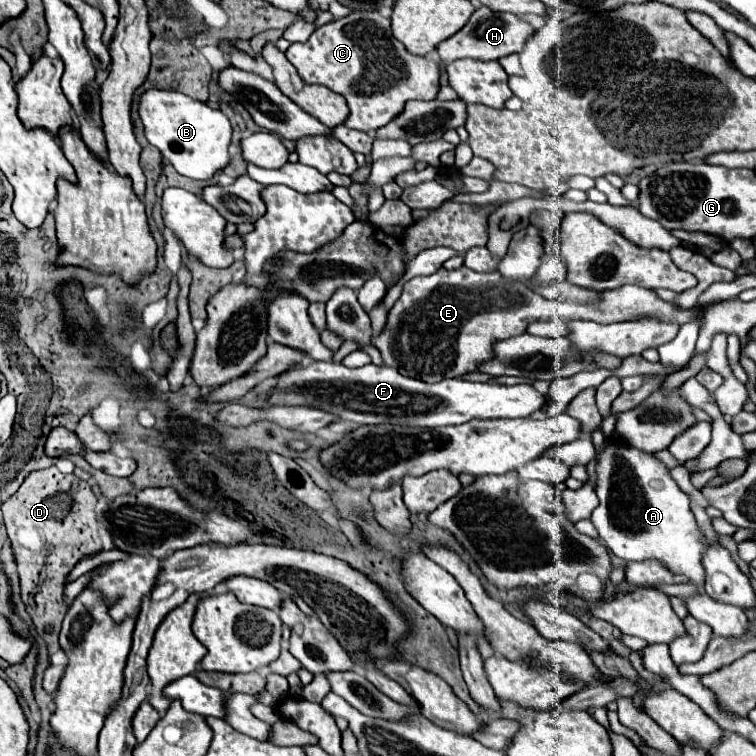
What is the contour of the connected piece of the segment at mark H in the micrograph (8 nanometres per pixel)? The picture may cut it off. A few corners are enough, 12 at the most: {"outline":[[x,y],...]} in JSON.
{"outline":[[474,11],[436,51],[444,63],[522,53],[536,29],[512,13]]}

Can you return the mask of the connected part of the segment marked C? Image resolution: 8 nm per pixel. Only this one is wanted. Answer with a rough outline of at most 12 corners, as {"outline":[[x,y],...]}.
{"outline":[[354,11],[286,57],[340,93],[346,127],[390,123],[436,99],[442,65],[412,55],[390,19]]}

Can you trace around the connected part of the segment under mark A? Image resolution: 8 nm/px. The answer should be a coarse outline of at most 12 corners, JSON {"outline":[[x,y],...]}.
{"outline":[[608,437],[592,513],[624,561],[704,583],[706,541],[670,471]]}

